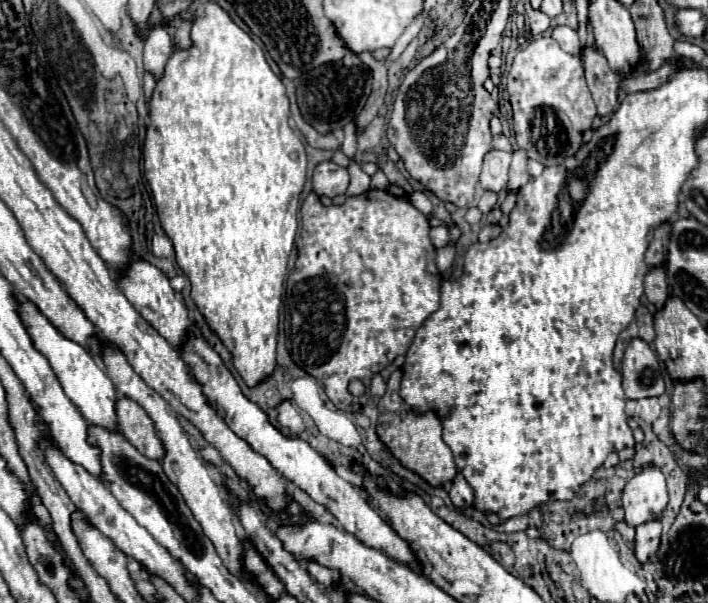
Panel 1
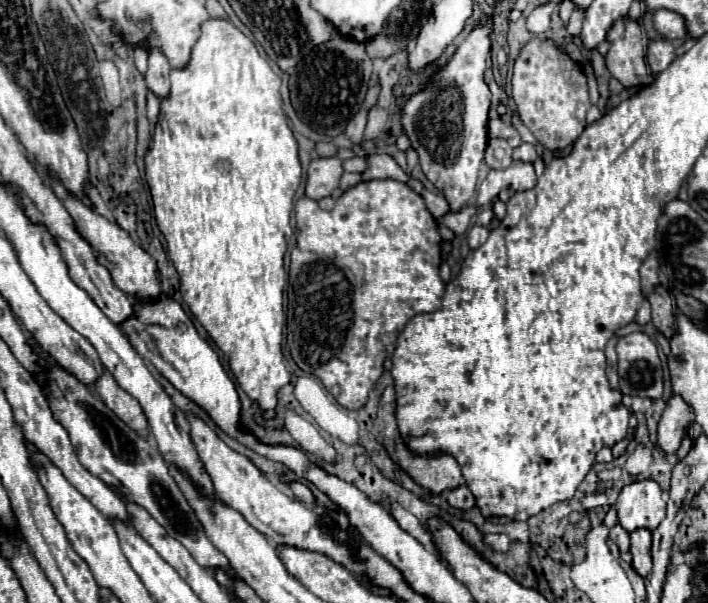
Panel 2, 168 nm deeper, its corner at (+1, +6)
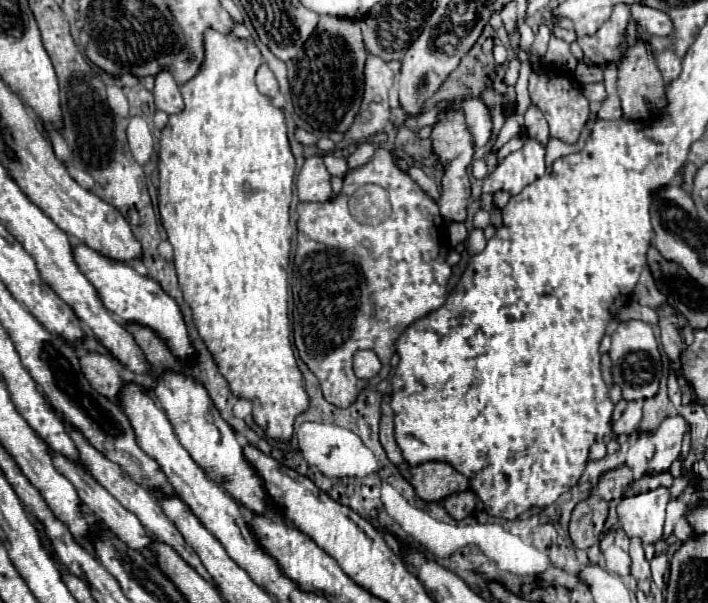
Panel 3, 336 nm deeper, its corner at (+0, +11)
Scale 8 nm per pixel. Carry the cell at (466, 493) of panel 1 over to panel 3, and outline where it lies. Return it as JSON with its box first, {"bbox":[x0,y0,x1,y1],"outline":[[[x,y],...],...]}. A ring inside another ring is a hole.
{"bbox":[443,490,475,520],"outline":[[[471,490],[467,492],[457,492],[449,498],[443,500],[443,508],[447,510],[447,514],[455,520],[463,520],[467,516],[471,516],[473,508],[475,508],[475,496]]]}

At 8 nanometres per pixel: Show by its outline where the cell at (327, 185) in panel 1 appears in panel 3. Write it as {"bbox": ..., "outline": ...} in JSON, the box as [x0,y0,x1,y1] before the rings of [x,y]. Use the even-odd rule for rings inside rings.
{"bbox":[297,156,331,202],"outline":[[[321,156],[305,160],[297,176],[297,196],[301,202],[327,202],[331,198],[331,174],[327,172]]]}

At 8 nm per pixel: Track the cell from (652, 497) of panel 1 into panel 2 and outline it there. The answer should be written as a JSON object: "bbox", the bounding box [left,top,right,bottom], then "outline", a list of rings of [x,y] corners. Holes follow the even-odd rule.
{"bbox":[616,479,666,533],"outline":[[[652,479],[634,481],[622,489],[616,501],[618,523],[630,533],[646,527],[654,531],[666,515],[666,497],[660,485]]]}

